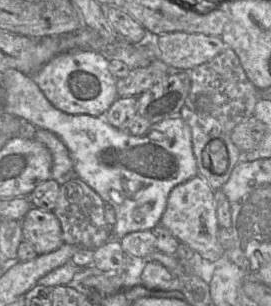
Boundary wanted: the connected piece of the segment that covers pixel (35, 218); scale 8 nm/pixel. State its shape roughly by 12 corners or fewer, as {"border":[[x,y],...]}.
{"border":[[32,207],[21,226],[22,240],[38,255],[64,244],[52,211]]}

